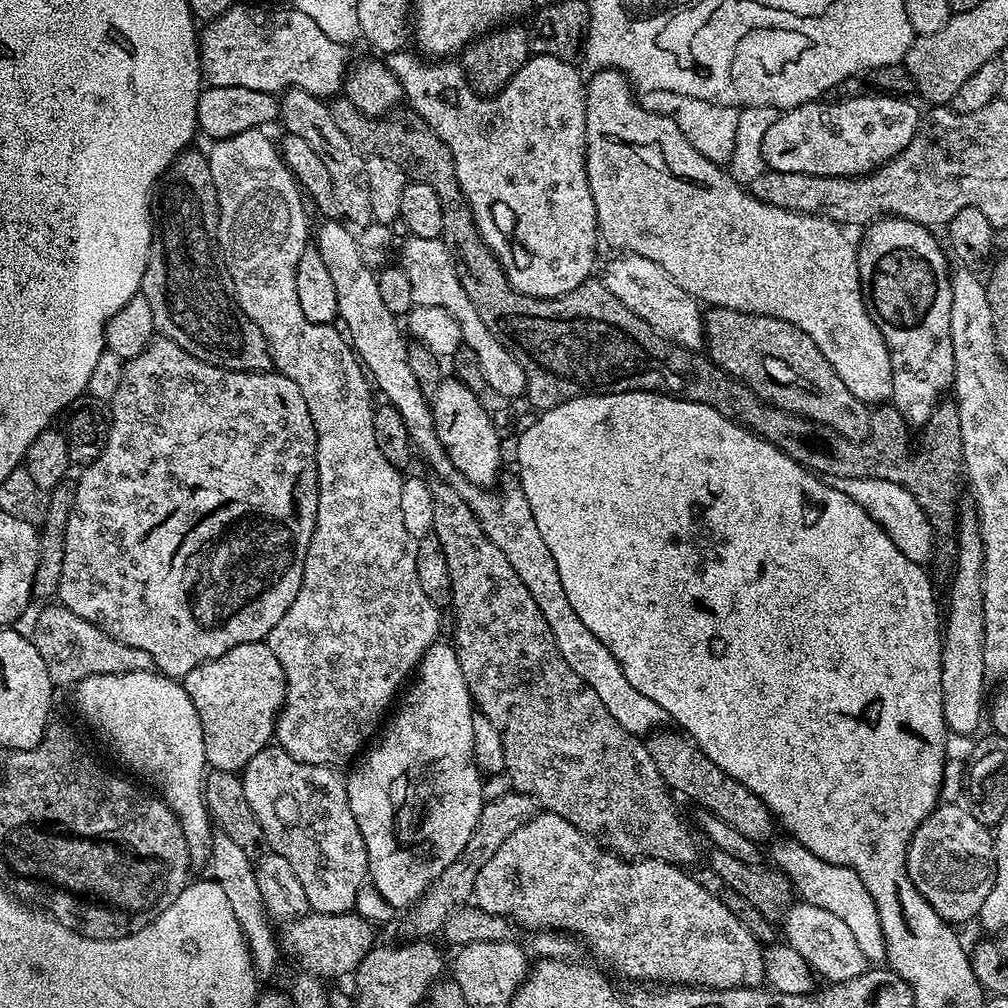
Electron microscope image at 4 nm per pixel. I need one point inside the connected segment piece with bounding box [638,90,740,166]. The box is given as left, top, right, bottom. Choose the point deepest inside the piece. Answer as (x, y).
(709, 127)

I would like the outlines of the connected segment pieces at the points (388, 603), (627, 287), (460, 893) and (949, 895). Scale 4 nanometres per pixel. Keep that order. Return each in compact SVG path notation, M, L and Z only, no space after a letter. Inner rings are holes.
M257 127L244 130L232 137L217 139L212 144L213 148L207 149L206 155L220 207L216 239L219 251L222 253L223 267L232 280L232 289L236 291L236 300L240 303L240 309L252 319L254 326L258 326L258 330L262 330L268 343L268 350L272 353L275 371L290 378L290 382L295 382L298 390L302 390L302 398L306 398L306 406L310 410L310 418L314 422L316 431L316 484L320 488L320 497L318 498L318 514L316 515L314 534L310 538L310 546L306 550L302 586L298 590L298 598L294 598L294 602L290 602L290 610L286 610L286 614L282 614L278 626L274 626L274 630L270 630L266 641L274 658L278 658L278 662L282 662L282 670L286 674L286 698L284 705L280 708L280 715L276 717L274 740L286 754L290 754L296 760L307 764L341 766L340 764L346 763L347 760L355 761L361 755L365 745L377 735L378 729L385 717L389 715L398 693L405 687L409 677L415 673L416 667L420 665L420 659L426 654L426 650L431 644L437 643L439 636L436 635L440 632L441 609L434 602L430 602L430 598L426 598L426 593L422 591L422 586L418 582L417 540L407 532L406 526L402 523L402 486L405 477L402 475L401 469L396 468L383 457L382 450L378 450L378 441L374 439L376 408L374 403L372 404L373 389L370 387L369 377L356 353L353 352L352 345L348 343L345 333L332 324L310 322L306 318L306 314L302 314L302 306L298 306L298 290L294 290L294 274L298 270L298 258L302 258L304 249L310 240L308 212L304 209L306 200L302 195L300 185L296 183L291 172L284 167L284 159L280 157L277 141L271 140L266 132Z
M616 254L616 257L604 268L602 283L622 306L634 310L642 322L646 322L658 334L667 340L673 340L684 348L700 350L705 347L704 312L701 301L691 296L658 262L650 262L650 258L637 258L631 254Z
M515 790L508 791L501 798L485 801L479 814L478 822L475 823L474 833L470 834L462 854L450 864L431 884L431 886L419 897L411 908L407 909L402 923L399 925L399 935L406 940L429 939L432 935L439 935L454 910L465 907L475 895L477 874L482 866L494 856L494 852L502 846L518 827L532 820L538 806L531 796L523 795ZM408 928L420 928L420 932L408 932Z
M941 803L924 819L922 826L914 834L908 847L908 876L912 885L920 891L922 898L930 902L945 922L953 926L961 926L967 920L975 921L982 910L982 902L986 902L986 894L996 881L996 846L989 825L978 822L967 807L960 804Z

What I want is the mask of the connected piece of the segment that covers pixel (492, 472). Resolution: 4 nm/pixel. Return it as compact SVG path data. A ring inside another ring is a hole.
M444 378L437 392L430 396L432 421L438 434L438 442L446 450L450 462L462 473L470 484L488 486L500 472L501 433L492 424L482 402L459 378Z

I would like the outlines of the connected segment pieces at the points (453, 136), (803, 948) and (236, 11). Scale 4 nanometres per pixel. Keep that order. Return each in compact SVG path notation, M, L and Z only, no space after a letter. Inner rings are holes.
M408 50L391 53L390 67L400 84L403 95L409 100L411 111L419 114L430 126L442 143L452 152L452 161L456 167L456 181L462 190L462 194L468 203L468 209L472 211L472 217L476 223L476 229L484 239L484 245L489 252L496 257L504 273L508 275L508 285L527 296L537 296L543 300L553 300L559 296L567 296L568 293L583 284L593 275L592 267L596 264L596 244L598 245L598 218L594 210L594 194L590 194L590 182L586 174L586 80L580 77L580 72L575 63L567 60L559 60L553 56L529 55L522 67L507 85L499 92L493 92L487 98L481 93L475 92L468 79L464 76L464 69L456 62L425 62L419 55L411 56Z
M796 902L783 913L784 936L783 939L813 968L820 977L825 976L825 981L842 984L855 976L867 972L870 961L864 956L853 931L846 926L842 919L837 918L829 910L822 906L812 905L805 902Z
M236 2L220 17L207 21L199 29L198 39L200 71L214 87L238 86L273 94L301 88L321 98L332 98L341 91L350 64L349 49L326 38L318 22L294 6L251 8Z

